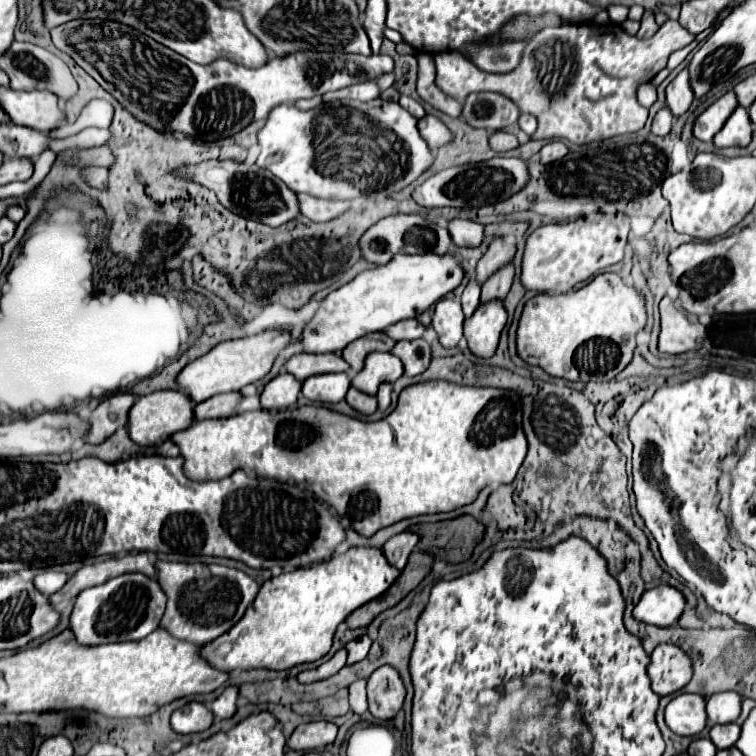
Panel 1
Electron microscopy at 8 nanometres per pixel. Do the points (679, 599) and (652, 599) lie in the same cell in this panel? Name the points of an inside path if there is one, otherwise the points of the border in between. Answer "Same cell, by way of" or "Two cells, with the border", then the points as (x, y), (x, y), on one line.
Same cell, by way of (665, 606)

